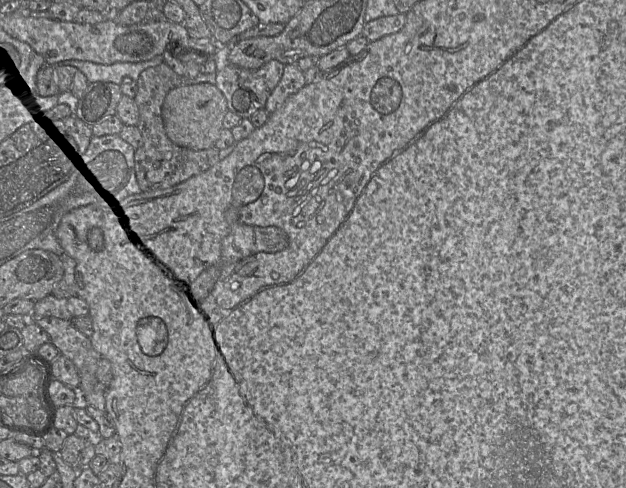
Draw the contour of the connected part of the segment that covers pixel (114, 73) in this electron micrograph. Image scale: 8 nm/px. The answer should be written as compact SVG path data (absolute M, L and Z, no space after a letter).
M163 55L155 56L150 60L140 62L114 62L112 64L99 64L83 60L63 60L68 65L78 68L89 82L104 81L121 84L124 77L137 81L140 73L164 61Z

